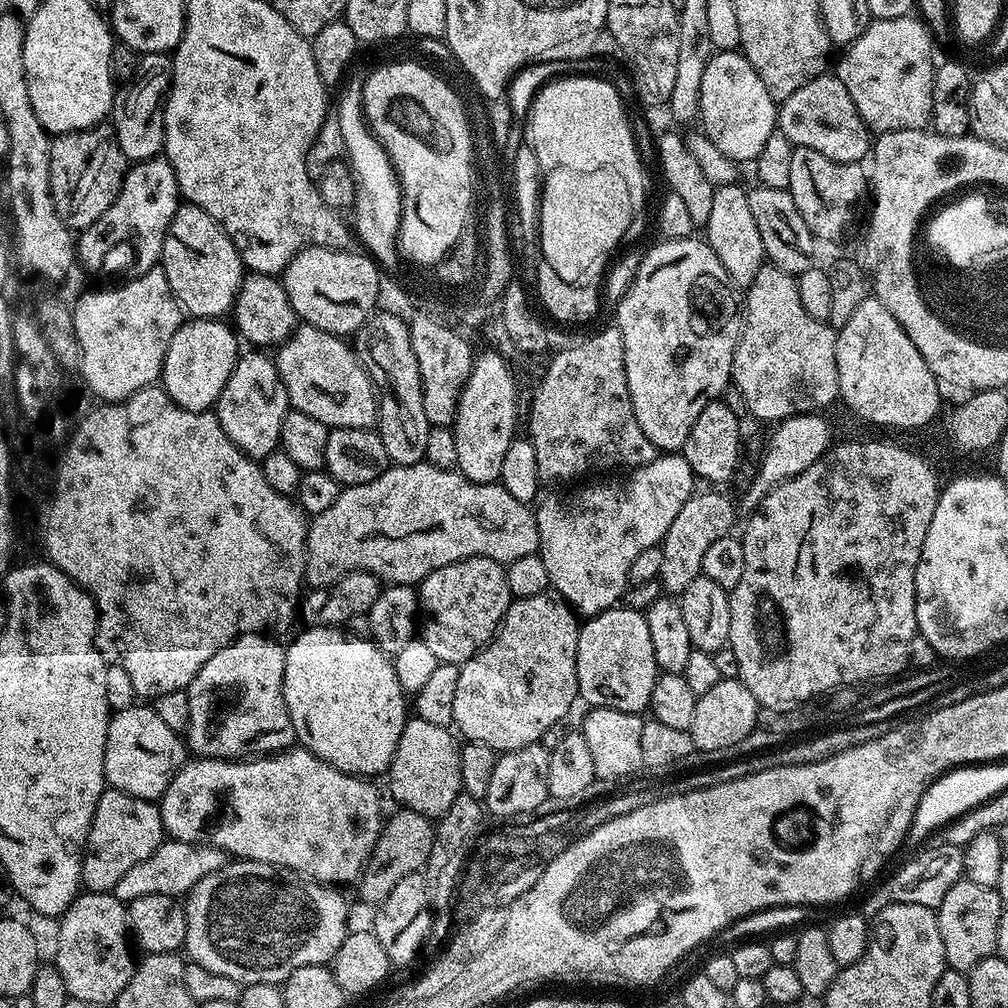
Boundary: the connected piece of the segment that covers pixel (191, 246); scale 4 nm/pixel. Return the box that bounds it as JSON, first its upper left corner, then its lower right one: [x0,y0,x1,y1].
[159,202,246,318]

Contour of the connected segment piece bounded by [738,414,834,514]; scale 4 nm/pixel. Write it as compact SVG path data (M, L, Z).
M805 414L802 416L791 416L788 420L781 420L775 425L772 437L768 440L768 445L764 448L764 457L760 460L760 469L756 472L756 477L752 480L752 485L745 490L740 500L738 498L739 511L750 514L766 498L766 494L774 486L778 486L784 480L794 478L806 470L806 466L814 466L824 457L834 437L828 429L828 424L820 414Z

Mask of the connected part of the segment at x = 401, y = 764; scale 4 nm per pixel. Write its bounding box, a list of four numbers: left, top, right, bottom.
[386,718,460,818]

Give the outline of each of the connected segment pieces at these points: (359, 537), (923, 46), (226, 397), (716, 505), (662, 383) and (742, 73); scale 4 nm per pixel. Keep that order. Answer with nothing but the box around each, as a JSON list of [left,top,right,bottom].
[[304,462,540,589],[834,14,934,133],[214,350,289,460],[660,490,736,596],[614,239,742,454],[699,51,778,161]]

